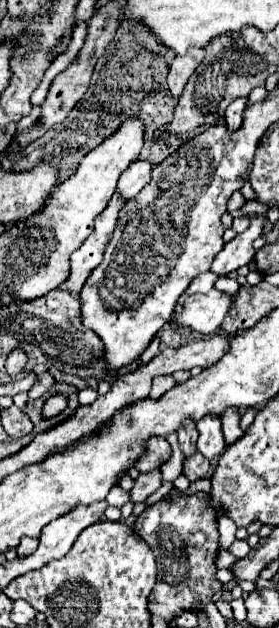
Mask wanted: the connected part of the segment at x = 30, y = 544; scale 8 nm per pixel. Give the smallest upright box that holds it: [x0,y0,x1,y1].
[16,537,38,557]

